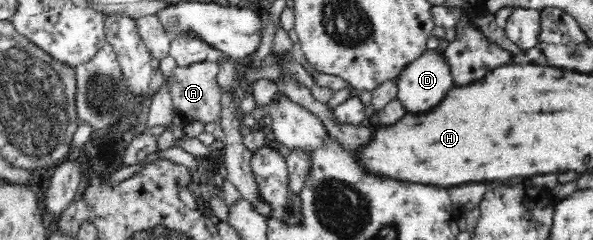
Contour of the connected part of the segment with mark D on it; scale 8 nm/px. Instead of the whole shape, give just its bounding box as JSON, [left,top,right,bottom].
[397,48,455,113]

